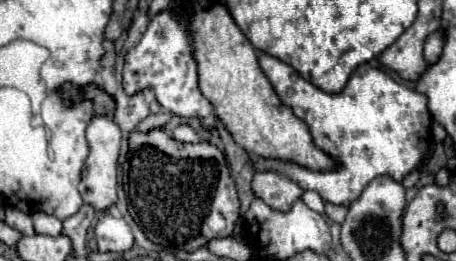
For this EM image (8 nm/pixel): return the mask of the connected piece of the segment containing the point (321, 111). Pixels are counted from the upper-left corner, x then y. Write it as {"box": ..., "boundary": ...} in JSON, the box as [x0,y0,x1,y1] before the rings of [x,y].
{"box":[254,53,432,207],"boundary":[[[258,53],[258,57],[260,67],[274,85],[278,97],[288,103],[300,119],[308,123],[316,147],[320,147],[332,159],[340,161],[342,169],[322,173],[304,169],[292,161],[272,159],[258,159],[254,163],[256,169],[278,171],[298,183],[304,191],[312,189],[324,201],[348,207],[360,197],[364,187],[374,177],[390,175],[392,179],[402,181],[412,169],[422,165],[424,153],[428,149],[428,139],[432,141],[432,135],[428,135],[432,117],[422,93],[396,83],[388,73],[380,69],[360,65],[348,79],[346,87],[340,93],[330,95],[298,77],[290,65],[264,53]]]}

